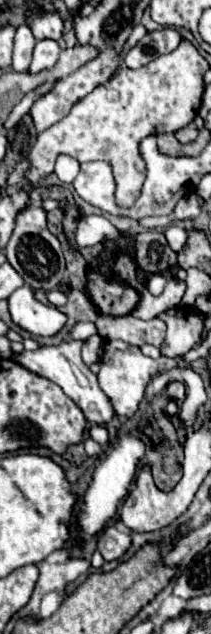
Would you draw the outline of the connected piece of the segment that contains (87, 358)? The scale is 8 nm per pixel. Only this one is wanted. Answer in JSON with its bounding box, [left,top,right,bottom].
[82,335,104,365]

